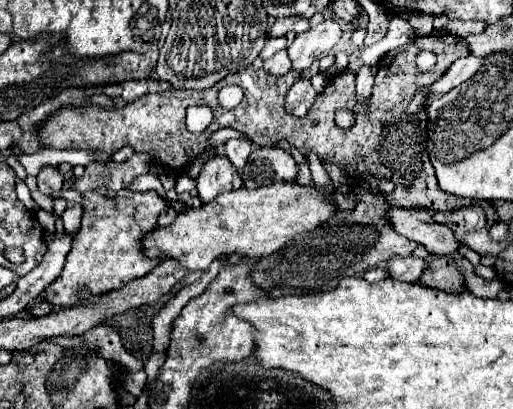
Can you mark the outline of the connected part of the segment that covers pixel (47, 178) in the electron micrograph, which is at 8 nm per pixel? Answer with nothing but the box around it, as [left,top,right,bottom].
[37,166,63,196]

